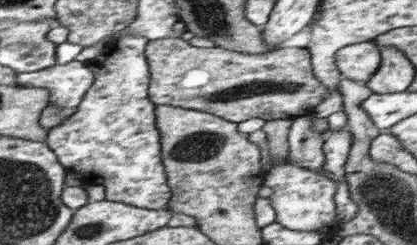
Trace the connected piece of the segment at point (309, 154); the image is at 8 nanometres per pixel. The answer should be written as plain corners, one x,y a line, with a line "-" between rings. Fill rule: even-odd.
314,115
296,117
289,131
291,165
297,165
310,171
327,174
325,170
324,138
319,131
311,129

